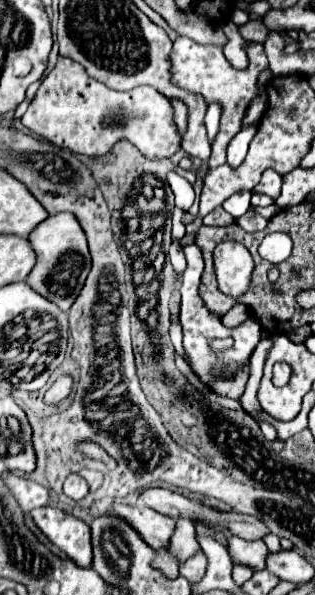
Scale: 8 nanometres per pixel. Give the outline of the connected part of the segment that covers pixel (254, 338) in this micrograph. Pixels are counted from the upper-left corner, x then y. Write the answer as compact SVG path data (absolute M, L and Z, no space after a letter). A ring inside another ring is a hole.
M197 244L183 246L183 252L187 256L187 268L183 272L183 284L181 284L181 326L183 326L183 348L189 356L191 370L205 382L209 384L215 392L221 392L231 398L239 398L243 394L245 382L249 378L249 368L247 368L247 358L251 356L251 350L256 348L260 341L261 325L253 317L248 317L243 324L229 328L221 324L219 314L211 312L205 302L199 296L199 284L201 284L201 274L203 274L203 254ZM231 336L235 340L235 346L225 352L211 352L209 350L209 340L211 338L227 338Z

